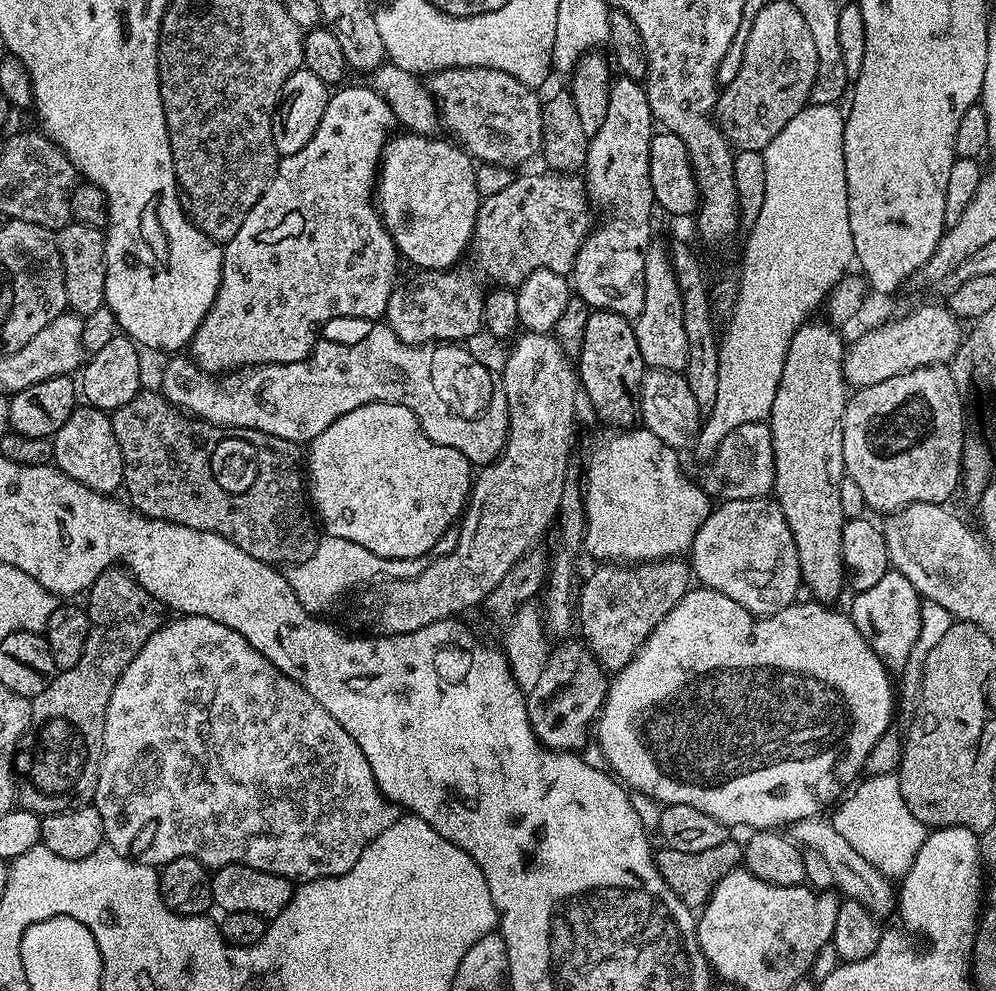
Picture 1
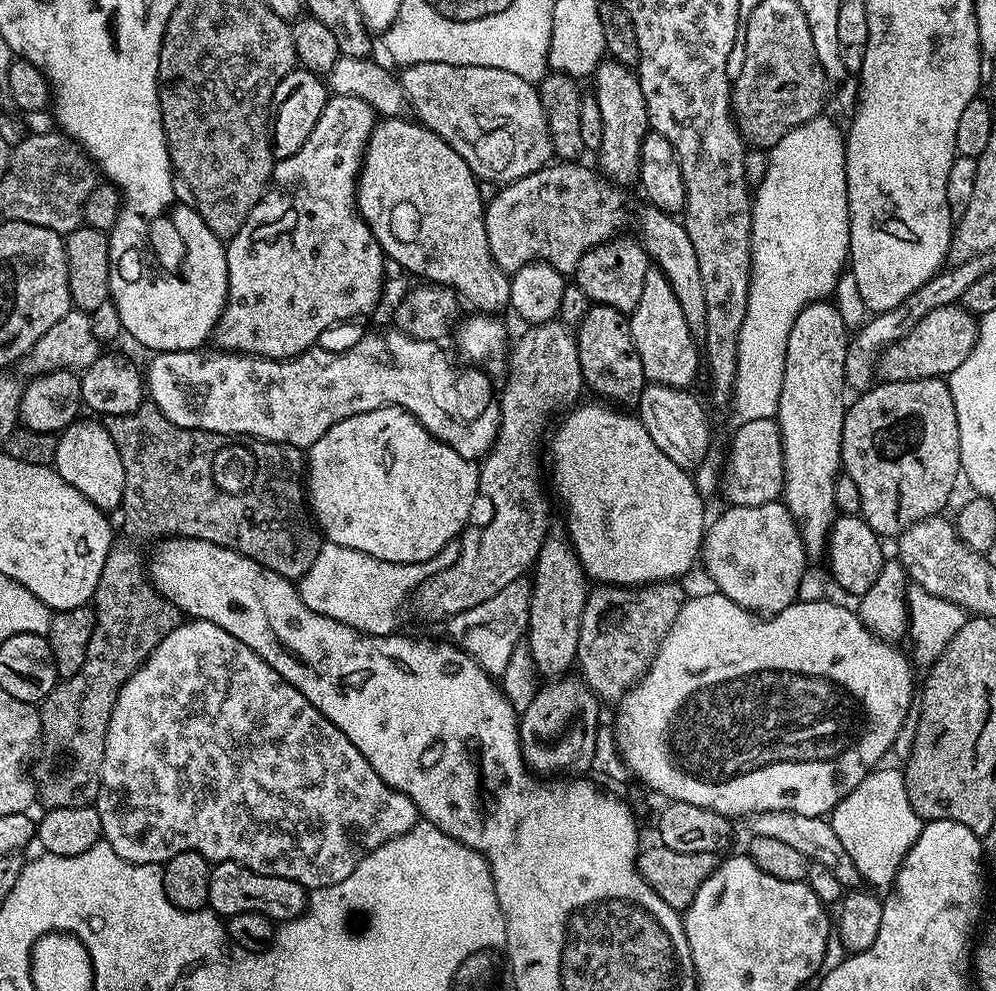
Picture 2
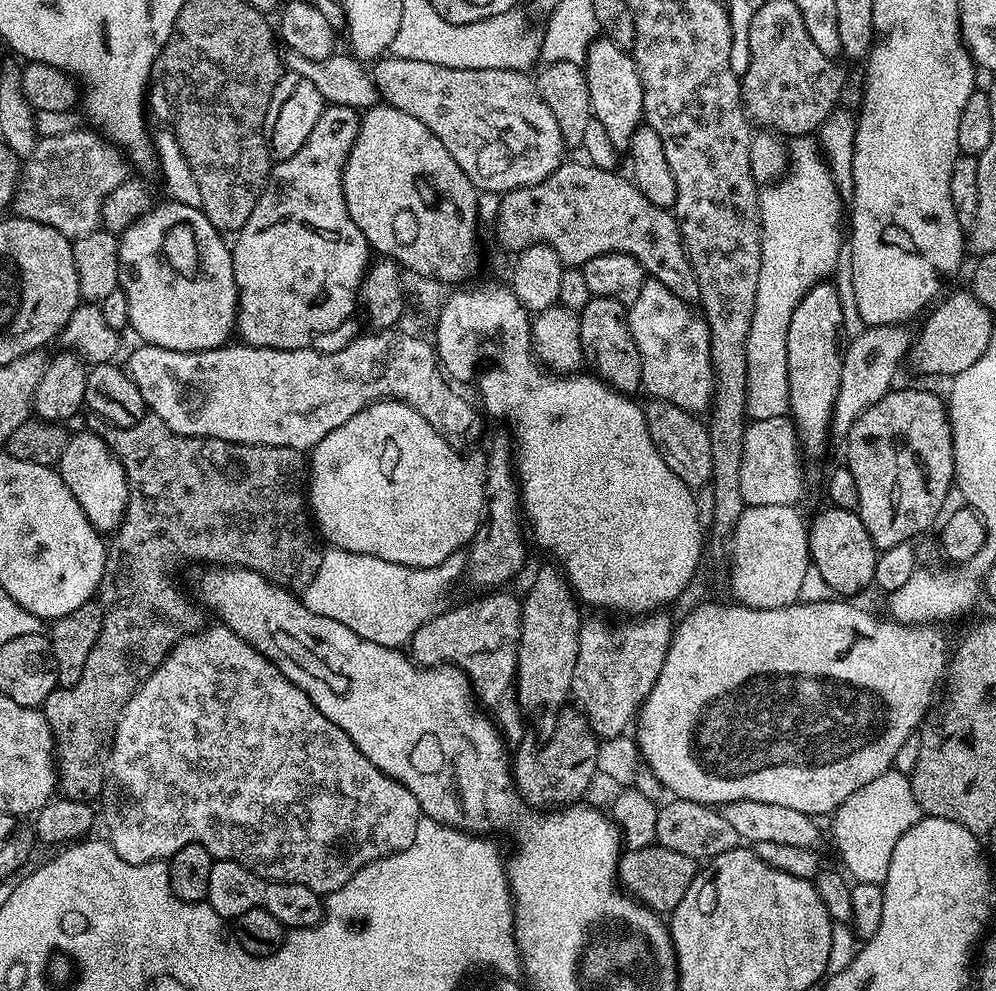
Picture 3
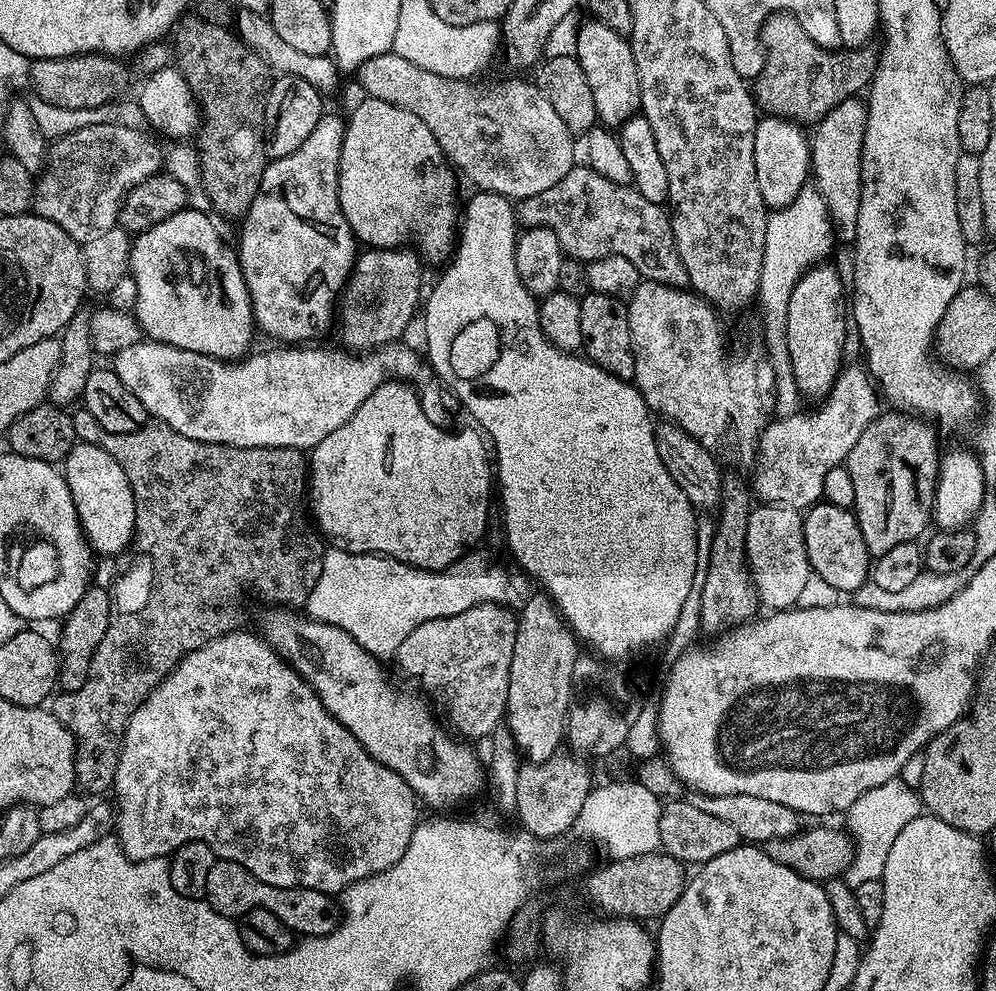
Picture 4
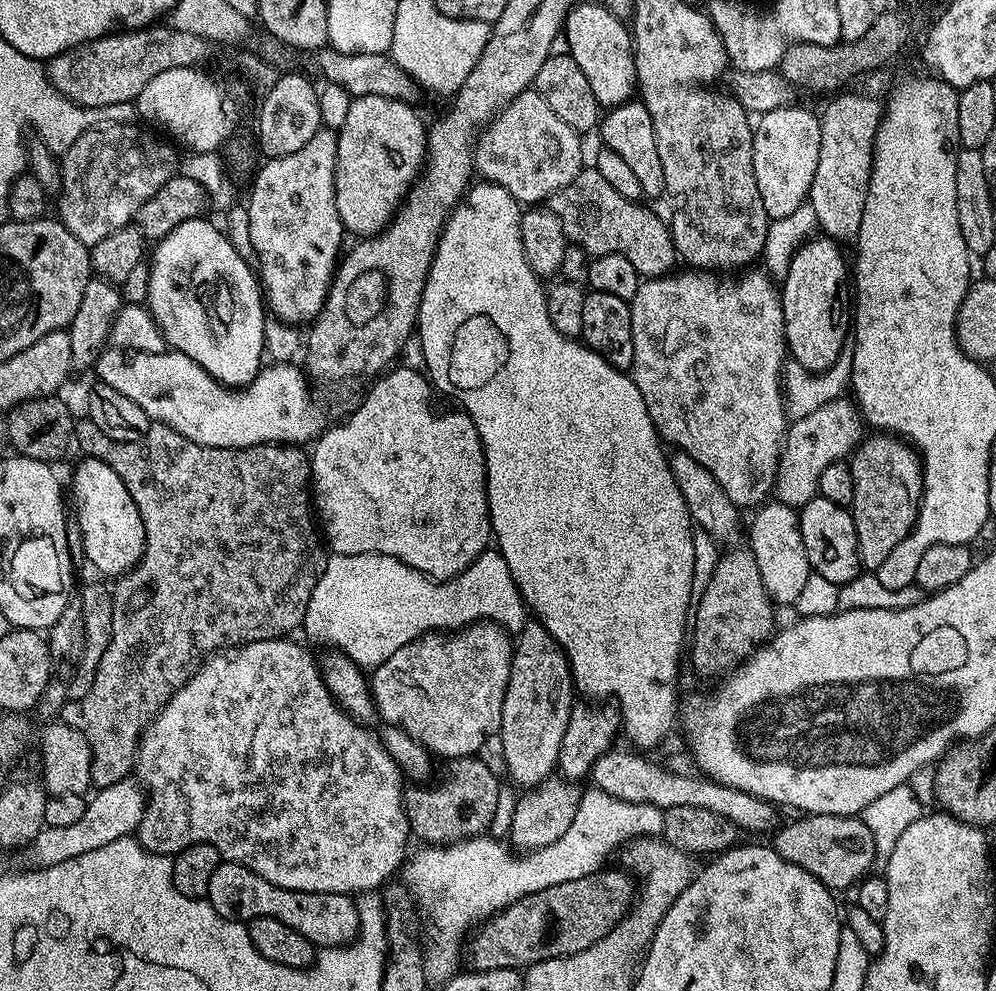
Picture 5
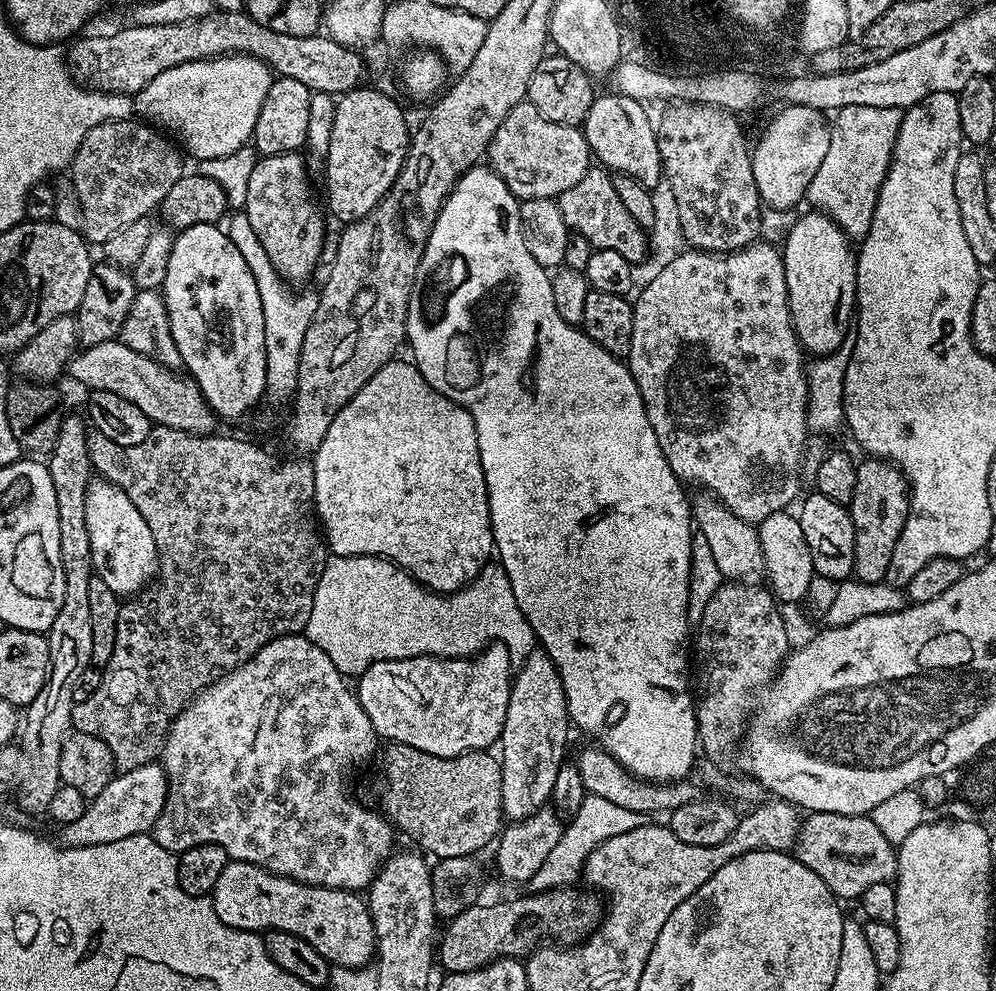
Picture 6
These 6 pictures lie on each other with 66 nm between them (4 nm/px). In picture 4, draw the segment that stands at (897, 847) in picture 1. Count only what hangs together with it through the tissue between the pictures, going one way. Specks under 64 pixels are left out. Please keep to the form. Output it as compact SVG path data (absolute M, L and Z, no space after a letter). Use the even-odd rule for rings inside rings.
M902 779L882 782L882 786L874 786L874 790L866 790L849 806L846 828L854 837L858 847L852 857L852 865L848 867L842 879L853 889L862 886L862 882L879 880L886 870L886 857L890 854L890 846L894 846L894 838L902 834L902 826L910 822L915 816L921 815L922 805L917 789L911 788Z

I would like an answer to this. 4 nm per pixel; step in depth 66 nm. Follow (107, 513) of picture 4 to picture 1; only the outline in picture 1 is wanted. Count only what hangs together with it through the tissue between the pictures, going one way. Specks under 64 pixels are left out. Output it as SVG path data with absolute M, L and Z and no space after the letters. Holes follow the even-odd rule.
M77 406L66 418L62 430L58 430L52 441L52 459L55 467L65 472L74 482L82 482L95 492L116 494L124 483L122 450L118 450L118 438L114 438L114 426L109 413L101 408Z

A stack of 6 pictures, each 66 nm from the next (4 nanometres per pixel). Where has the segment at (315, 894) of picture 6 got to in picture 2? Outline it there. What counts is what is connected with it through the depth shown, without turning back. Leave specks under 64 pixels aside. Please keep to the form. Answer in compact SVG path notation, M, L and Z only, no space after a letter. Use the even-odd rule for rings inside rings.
M221 860L212 864L207 907L221 918L257 912L266 914L274 922L283 922L298 918L307 912L308 894L309 889L303 888L298 882L290 882L290 878L274 878L270 874L258 874L238 862Z

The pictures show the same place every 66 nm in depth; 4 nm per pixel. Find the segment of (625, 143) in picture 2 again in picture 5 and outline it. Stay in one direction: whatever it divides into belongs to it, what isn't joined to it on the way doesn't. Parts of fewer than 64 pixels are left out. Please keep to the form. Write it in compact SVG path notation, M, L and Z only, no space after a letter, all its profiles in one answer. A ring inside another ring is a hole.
M580 2L568 12L562 35L568 40L567 55L572 56L578 66L582 66L582 74L586 74L586 82L590 82L590 90L594 90L594 98L601 109L616 108L633 99L638 88L636 54L632 33L625 21L610 14L610 10L606 10L598 2Z

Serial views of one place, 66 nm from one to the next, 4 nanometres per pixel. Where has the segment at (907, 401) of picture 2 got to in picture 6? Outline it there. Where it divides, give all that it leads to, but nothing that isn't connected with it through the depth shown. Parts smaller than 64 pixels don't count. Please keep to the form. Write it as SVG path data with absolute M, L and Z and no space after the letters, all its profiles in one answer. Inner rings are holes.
M875 458L861 459L856 466L858 482L850 505L854 522L854 566L852 576L863 583L878 583L888 574L890 554L898 542L898 534L906 526L910 485L895 464Z

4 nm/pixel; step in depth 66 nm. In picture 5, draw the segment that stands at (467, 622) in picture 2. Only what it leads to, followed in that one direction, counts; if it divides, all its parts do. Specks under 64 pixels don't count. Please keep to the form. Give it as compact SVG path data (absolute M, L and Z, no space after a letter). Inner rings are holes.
M490 620L448 635L428 632L371 669L375 715L380 715L385 725L403 728L437 757L476 756L479 748L499 733L513 647L513 637Z

